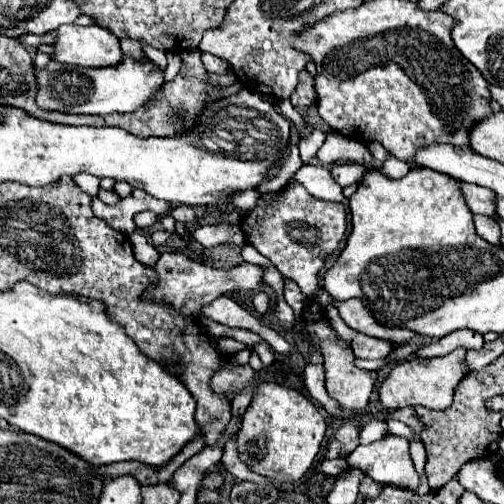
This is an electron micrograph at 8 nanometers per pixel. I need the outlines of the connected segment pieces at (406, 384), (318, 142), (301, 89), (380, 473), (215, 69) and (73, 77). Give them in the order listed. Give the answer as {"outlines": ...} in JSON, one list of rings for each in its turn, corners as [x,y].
{"outlines":[[[[458,347],[458,349],[454,349],[452,353],[448,353],[444,357],[412,359],[412,361],[398,363],[380,385],[380,391],[378,391],[380,403],[386,409],[392,409],[392,411],[402,409],[402,407],[416,407],[416,405],[436,409],[436,411],[446,409],[452,403],[454,387],[466,375],[466,371],[462,371],[464,355],[466,355],[466,349]]],[[[314,129],[308,137],[304,137],[304,139],[298,143],[298,147],[300,147],[300,159],[302,159],[304,165],[310,163],[310,159],[312,159],[312,157],[316,155],[316,151],[322,147],[324,139],[326,139],[326,135],[324,135],[320,129]]],[[[300,71],[300,83],[296,91],[290,95],[290,101],[294,107],[310,107],[314,103],[314,79],[306,73]]],[[[384,435],[366,447],[356,447],[346,459],[350,467],[362,469],[376,483],[392,483],[406,489],[418,487],[418,473],[408,453],[408,439]]],[[[203,53],[201,59],[205,69],[210,71],[210,73],[218,73],[218,75],[230,73],[230,65],[228,65],[226,61],[222,61],[222,59],[218,59],[218,57],[214,57],[214,55],[210,53]]],[[[124,57],[118,67],[76,67],[50,61],[44,69],[34,69],[38,91],[36,105],[44,111],[60,113],[78,113],[78,115],[108,115],[108,113],[132,113],[142,107],[158,87],[164,85],[164,73],[152,61],[134,61]]]]}

